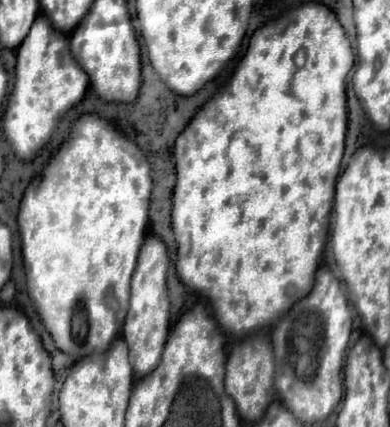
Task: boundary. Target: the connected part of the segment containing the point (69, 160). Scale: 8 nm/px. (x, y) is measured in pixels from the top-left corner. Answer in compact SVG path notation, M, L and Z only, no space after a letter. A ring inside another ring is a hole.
M83 116L75 122L71 138L59 148L53 160L47 164L43 178L35 178L19 208L19 232L23 242L23 266L27 274L27 292L41 316L45 328L53 336L57 348L73 358L85 358L93 352L105 352L119 336L127 310L129 310L129 282L137 264L139 248L147 236L147 214L151 196L151 168L143 152L127 140L119 130L97 116ZM107 296L113 296L117 308L107 304ZM83 306L89 312L87 338L73 338L73 312Z

